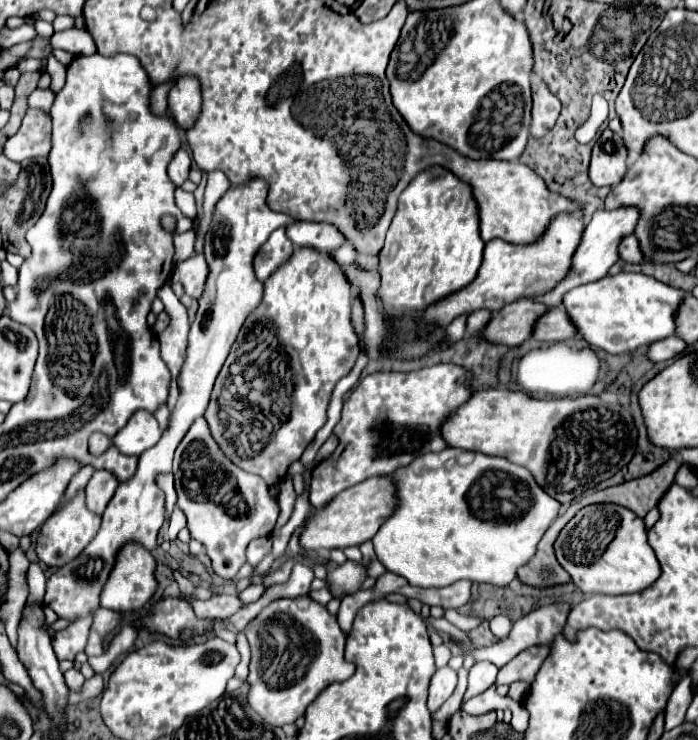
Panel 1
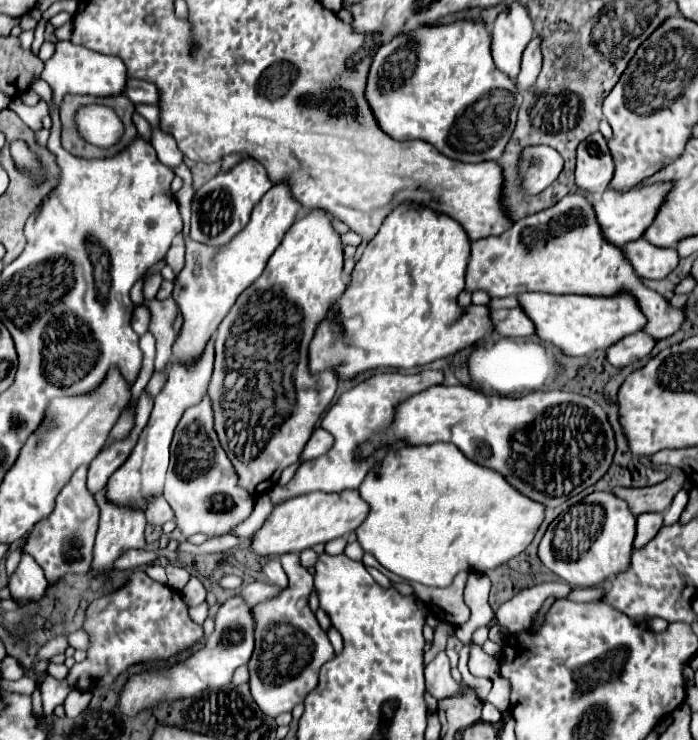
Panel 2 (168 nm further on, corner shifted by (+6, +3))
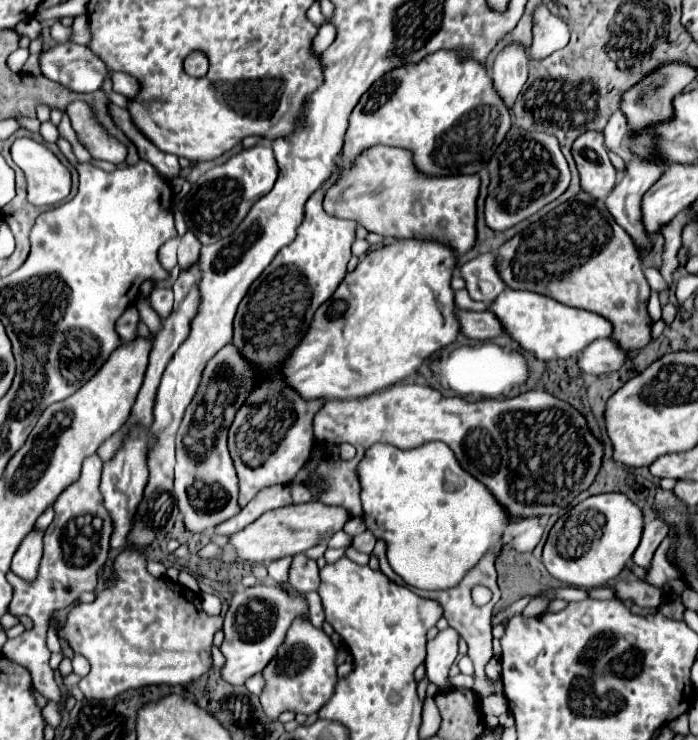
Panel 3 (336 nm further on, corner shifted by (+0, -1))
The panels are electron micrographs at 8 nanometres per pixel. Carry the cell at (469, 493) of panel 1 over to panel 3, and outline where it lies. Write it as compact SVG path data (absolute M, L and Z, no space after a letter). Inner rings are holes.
M427 442L413 450L399 450L389 444L375 444L367 450L359 464L363 520L369 532L377 540L387 544L387 560L391 568L409 584L421 590L447 590L455 588L459 580L471 570L489 550L501 554L501 550L531 552L541 536L543 526L537 516L513 518L501 504L487 492L485 484L479 484L475 476L461 468L451 448L443 442Z

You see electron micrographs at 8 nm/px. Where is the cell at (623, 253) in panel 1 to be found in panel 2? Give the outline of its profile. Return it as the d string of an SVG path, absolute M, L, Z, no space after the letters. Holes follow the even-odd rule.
M645 238L627 244L623 250L631 260L633 270L641 278L649 278L649 280L665 278L679 262L675 248L659 248L649 244Z

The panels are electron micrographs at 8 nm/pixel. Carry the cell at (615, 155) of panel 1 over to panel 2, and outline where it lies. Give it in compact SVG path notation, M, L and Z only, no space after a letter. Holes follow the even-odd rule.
M601 132L587 136L577 146L577 168L575 184L579 190L589 194L601 194L607 190L609 180L613 178L613 160Z

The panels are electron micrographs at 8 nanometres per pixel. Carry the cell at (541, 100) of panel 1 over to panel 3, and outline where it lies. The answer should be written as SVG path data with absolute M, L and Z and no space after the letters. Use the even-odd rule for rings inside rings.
M543 4L535 10L533 16L533 44L529 48L531 60L545 60L555 50L561 50L569 42L567 24L553 16Z

